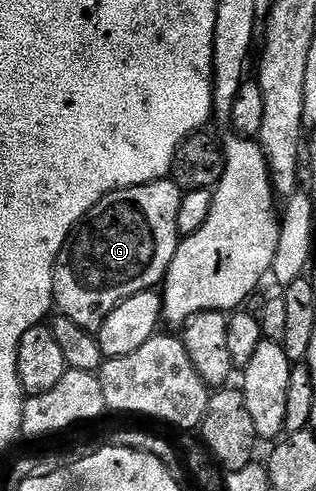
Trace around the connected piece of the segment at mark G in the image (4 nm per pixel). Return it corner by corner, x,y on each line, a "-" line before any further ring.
162,180
146,186
116,190
99,200
97,207
77,227
69,245
57,259
57,267
53,273
53,300
64,318
75,320
75,324
79,324
79,328
84,330
99,331
107,316
111,316
111,312
115,312
115,308
119,308
123,300
164,283
165,274
177,251
177,225
182,193
176,181

